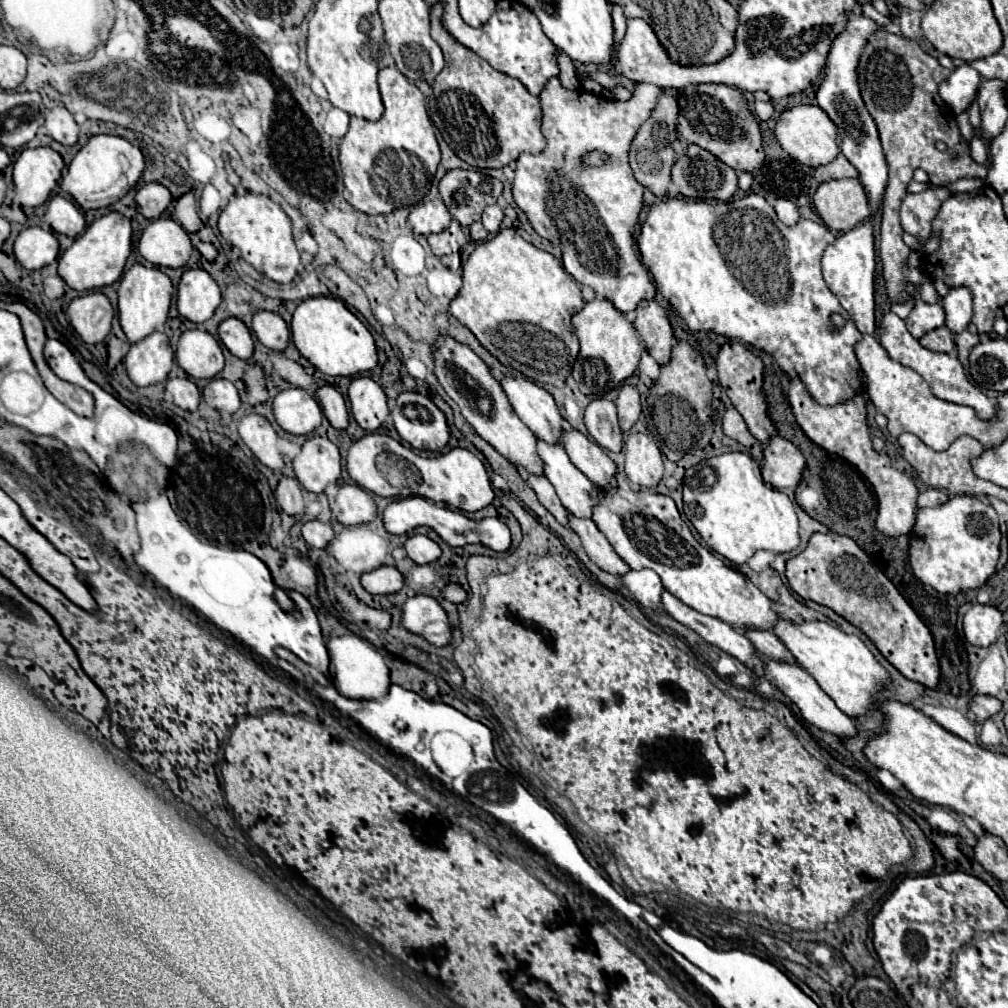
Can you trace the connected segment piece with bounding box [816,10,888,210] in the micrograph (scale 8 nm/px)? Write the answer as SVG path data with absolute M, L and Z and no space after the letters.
M846 12L846 28L832 40L830 44L830 52L828 52L828 60L826 60L826 76L822 80L822 84L816 90L816 104L830 116L830 120L836 124L840 138L842 138L842 154L854 164L854 168L860 172L860 182L866 188L868 200L872 210L878 208L878 202L886 190L886 182L888 182L888 166L886 166L886 158L880 146L880 138L878 138L878 130L876 124L872 120L872 116L868 114L864 100L860 96L860 88L858 88L858 60L862 56L862 50L868 42L868 38L878 32L882 26L878 22L874 22L872 18L864 16L862 12Z

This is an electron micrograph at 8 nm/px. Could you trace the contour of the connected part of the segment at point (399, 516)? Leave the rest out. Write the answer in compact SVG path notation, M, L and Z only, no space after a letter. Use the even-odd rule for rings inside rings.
M422 496L400 498L400 500L392 502L390 506L386 506L386 510L384 510L384 526L386 526L386 530L390 534L404 534L404 532L414 530L418 526L428 526L436 534L440 534L440 538L446 544L450 544L454 548L466 546L466 544L484 544L486 548L490 548L494 552L506 552L510 548L510 530L508 530L508 526L502 520L498 520L498 518L470 520L462 512L436 506L432 500L426 500Z

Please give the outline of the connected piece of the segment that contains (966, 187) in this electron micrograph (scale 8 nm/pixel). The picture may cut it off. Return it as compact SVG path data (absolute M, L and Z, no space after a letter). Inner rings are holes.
M962 178L962 180L954 182L954 184L950 184L948 188L956 194L956 192L972 192L974 188L980 188L982 184L984 184L984 182L978 180L978 178Z

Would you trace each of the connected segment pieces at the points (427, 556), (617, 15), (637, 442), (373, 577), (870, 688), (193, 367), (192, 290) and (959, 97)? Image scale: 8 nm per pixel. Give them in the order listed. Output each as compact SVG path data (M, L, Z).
M422 534L408 538L404 542L404 550L406 550L408 558L414 560L416 564L420 564L420 566L434 562L440 556L440 546L434 540L430 540L428 536L422 536Z
M612 4L612 20L614 20L614 38L616 38L616 46L618 46L626 32L626 16L624 16L620 4Z
M630 432L624 442L624 452L626 452L624 464L626 476L634 484L654 488L664 474L662 452L658 444L644 432Z
M382 566L382 568L376 568L374 572L362 574L360 584L370 594L386 596L386 594L400 592L404 588L404 578L394 566Z
M778 618L774 636L788 648L796 662L818 682L818 686L834 700L834 704L848 716L864 714L868 706L876 702L876 694L882 686L890 684L888 672L878 664L872 652L858 640L858 636L844 634L840 628L820 620L784 620Z
M188 330L176 346L176 362L190 378L216 378L224 368L222 350L206 330Z
M184 270L178 286L178 312L190 322L206 322L220 306L220 288L206 270Z
M962 64L940 84L940 98L956 114L962 114L976 98L978 86L980 86L978 72L970 64Z

